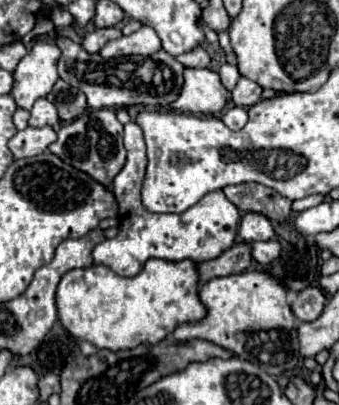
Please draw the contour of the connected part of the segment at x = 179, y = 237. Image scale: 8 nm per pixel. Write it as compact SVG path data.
M134 121L124 125L124 145L128 151L128 161L114 179L114 197L118 203L120 231L114 239L104 239L102 243L98 243L98 247L94 247L92 251L94 263L106 265L120 277L134 277L152 257L166 261L192 259L194 263L202 263L216 259L218 255L222 255L226 249L232 247L236 239L240 211L236 209L234 203L226 199L222 189L210 191L198 201L198 205L190 207L184 213L164 213L164 215L150 213L142 207L140 201L140 187L148 161L146 161L146 145L142 129Z

